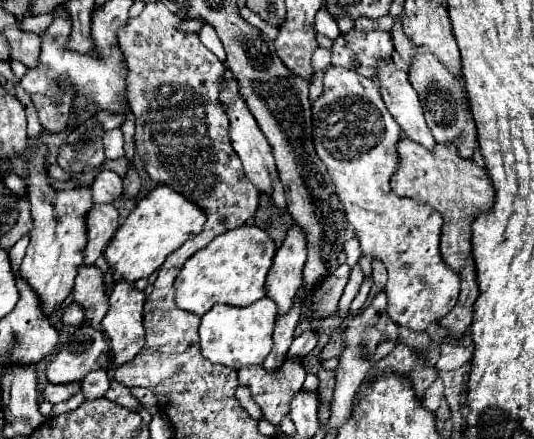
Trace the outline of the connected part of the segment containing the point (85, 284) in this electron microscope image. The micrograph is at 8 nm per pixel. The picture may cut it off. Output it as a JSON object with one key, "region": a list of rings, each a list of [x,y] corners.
{"region":[[[96,265],[78,267],[78,275],[74,281],[74,289],[72,289],[72,301],[82,305],[90,325],[94,329],[102,331],[100,319],[106,315],[106,309],[110,305],[108,305],[108,297],[104,293],[104,289],[102,289],[102,271]]]}

